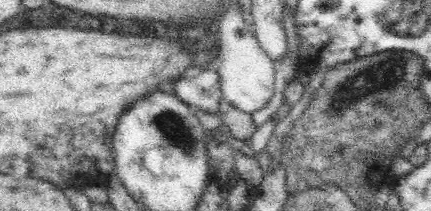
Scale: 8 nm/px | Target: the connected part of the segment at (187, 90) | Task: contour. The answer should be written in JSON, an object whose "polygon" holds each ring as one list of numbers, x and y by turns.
{"polygon":[[214,70,196,72,191,77,184,77,176,85,175,93,193,110,198,109,204,111,206,115,221,117,223,97,218,72]]}

